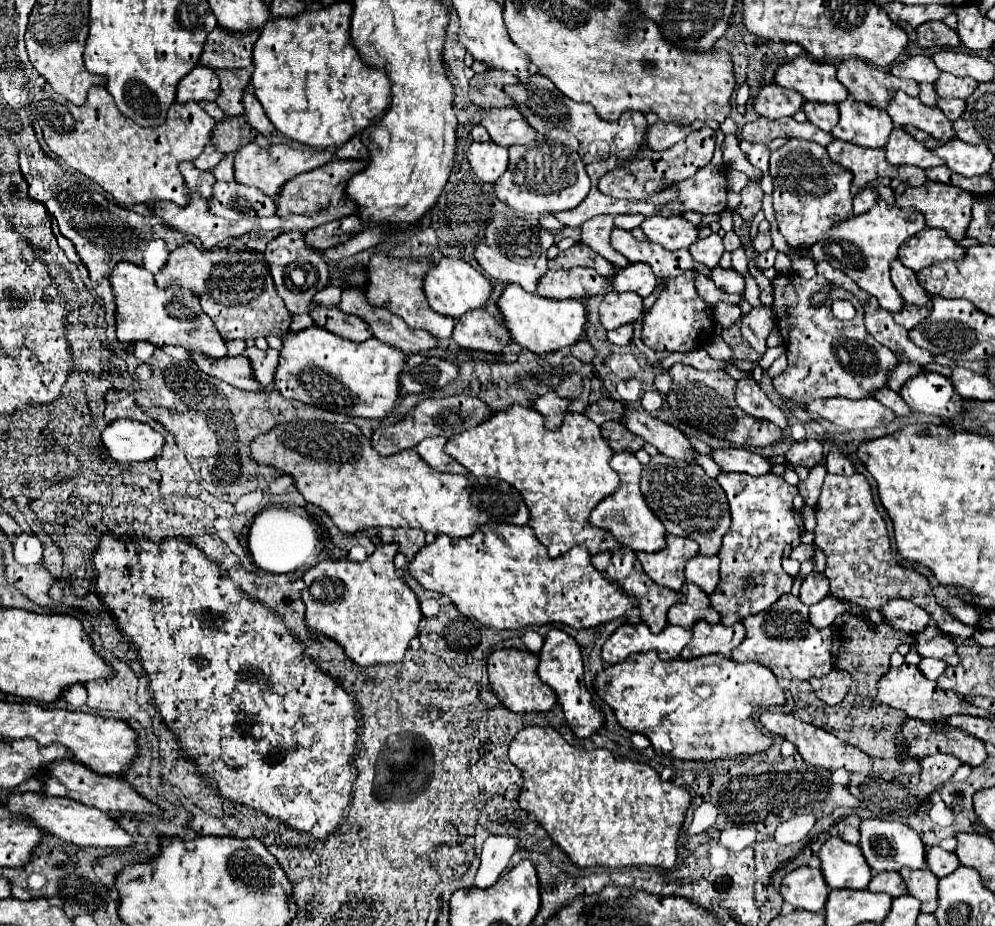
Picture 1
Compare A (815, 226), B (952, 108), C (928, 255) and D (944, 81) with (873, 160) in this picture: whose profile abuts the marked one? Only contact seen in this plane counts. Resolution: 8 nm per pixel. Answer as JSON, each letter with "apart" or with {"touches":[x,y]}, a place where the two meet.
{"A":{"touches":[839,165]},"B":"apart","C":"apart","D":"apart"}

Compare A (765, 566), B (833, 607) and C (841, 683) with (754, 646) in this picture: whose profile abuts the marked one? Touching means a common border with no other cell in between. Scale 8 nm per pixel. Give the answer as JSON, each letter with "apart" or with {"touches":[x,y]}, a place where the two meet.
{"A":{"touches":[764,609]},"B":{"touches":[811,622]},"C":{"touches":[821,676]}}

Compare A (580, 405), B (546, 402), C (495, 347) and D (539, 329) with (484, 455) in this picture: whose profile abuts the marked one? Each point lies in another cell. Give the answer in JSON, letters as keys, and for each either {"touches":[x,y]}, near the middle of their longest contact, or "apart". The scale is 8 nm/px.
{"A":{"touches":[576,411]},"B":{"touches":[544,420]},"C":"apart","D":"apart"}

